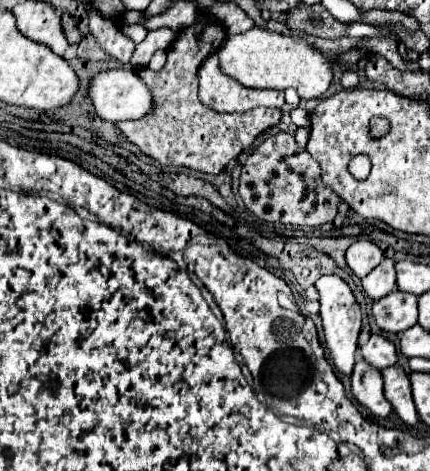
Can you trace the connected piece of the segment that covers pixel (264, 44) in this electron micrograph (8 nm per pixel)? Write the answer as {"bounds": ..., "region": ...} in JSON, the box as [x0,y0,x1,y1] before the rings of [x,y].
{"bounds":[216,27,332,97],"region":[[[254,27],[242,35],[226,35],[222,47],[216,51],[220,69],[252,89],[288,89],[294,87],[300,97],[322,97],[332,81],[332,63],[314,47],[306,45],[292,35],[272,33],[262,27]]]}

